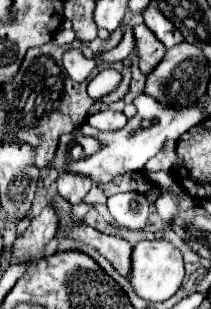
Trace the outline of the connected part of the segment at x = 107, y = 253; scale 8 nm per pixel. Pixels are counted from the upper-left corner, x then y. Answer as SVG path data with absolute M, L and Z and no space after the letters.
M81 222L81 228L69 230L65 236L67 238L75 238L75 240L83 240L83 242L95 246L117 268L119 274L129 278L133 246L127 240L117 238L117 236L109 236L109 234L103 234L103 232L97 232L95 228L91 228L91 226L83 224L83 222Z

